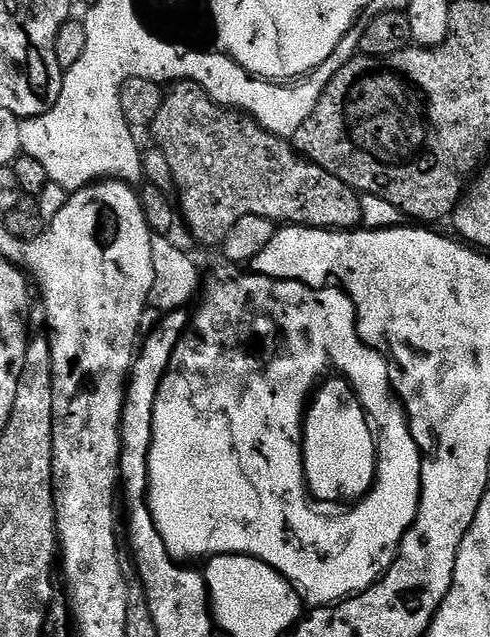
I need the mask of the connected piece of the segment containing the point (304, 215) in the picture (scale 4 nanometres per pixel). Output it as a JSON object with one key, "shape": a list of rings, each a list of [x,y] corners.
{"shape":[[[178,81],[173,84],[174,87],[165,92],[160,111],[156,113],[152,130],[154,130],[153,142],[164,153],[164,157],[168,157],[168,166],[172,168],[172,177],[176,188],[176,199],[180,204],[180,215],[186,218],[186,227],[194,234],[194,239],[198,243],[203,243],[206,247],[217,248],[228,237],[228,233],[232,233],[232,227],[236,225],[236,221],[240,221],[240,217],[248,217],[256,215],[258,217],[268,217],[273,219],[278,225],[293,225],[295,227],[325,227],[336,231],[344,231],[354,229],[359,226],[358,223],[362,219],[362,203],[359,192],[355,191],[344,181],[340,181],[340,177],[328,174],[319,163],[314,163],[311,159],[306,159],[303,155],[299,155],[294,149],[293,142],[287,141],[281,135],[273,135],[270,131],[266,131],[260,124],[254,120],[249,114],[243,113],[238,109],[222,107],[208,94],[205,89],[195,83],[187,83]]]}

